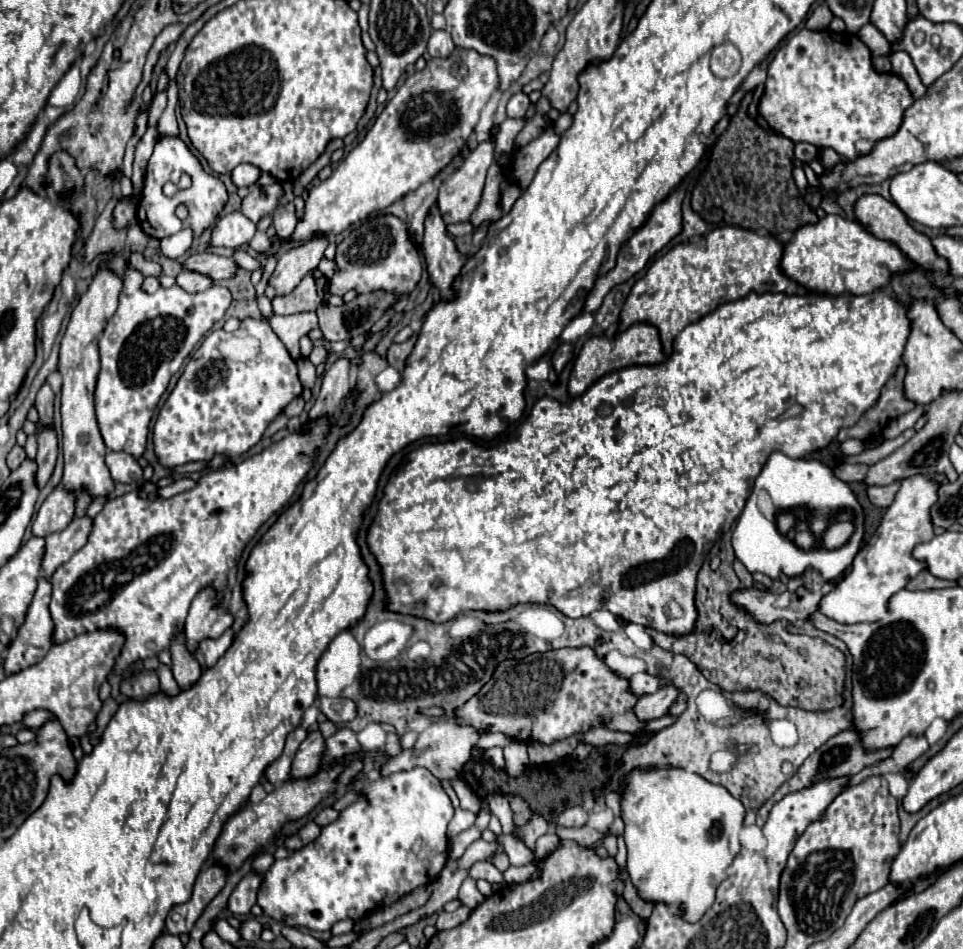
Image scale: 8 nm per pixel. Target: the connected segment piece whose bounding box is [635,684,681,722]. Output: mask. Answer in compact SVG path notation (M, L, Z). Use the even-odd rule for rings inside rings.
M667 684L667 686L661 686L655 694L647 694L647 696L641 696L637 706L635 706L635 712L641 720L655 720L655 718L661 718L669 712L669 708L677 702L681 690L673 684Z

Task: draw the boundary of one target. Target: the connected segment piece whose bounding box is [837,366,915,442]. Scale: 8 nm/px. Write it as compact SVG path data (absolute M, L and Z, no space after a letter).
M899 366L897 372L891 376L891 380L881 388L879 400L861 416L861 420L855 426L843 428L837 440L839 442L849 440L849 438L865 440L869 436L883 432L885 426L897 416L911 412L915 404L903 398L903 376L905 376L905 366Z

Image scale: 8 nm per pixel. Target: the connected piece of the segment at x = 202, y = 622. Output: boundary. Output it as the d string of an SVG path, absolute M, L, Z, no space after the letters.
M211 588L201 590L191 602L185 620L185 646L195 654L201 638L219 638L227 628L231 628L233 616L215 604L215 592Z

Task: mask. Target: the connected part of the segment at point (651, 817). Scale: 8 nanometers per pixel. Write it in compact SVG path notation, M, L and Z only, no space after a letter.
M661 768L647 772L631 772L621 802L621 818L625 822L623 840L627 844L627 870L641 898L665 904L681 904L683 916L697 922L715 902L715 890L725 880L725 870L739 854L739 830L745 818L745 806L733 798L723 786L711 784L693 772L681 768Z

